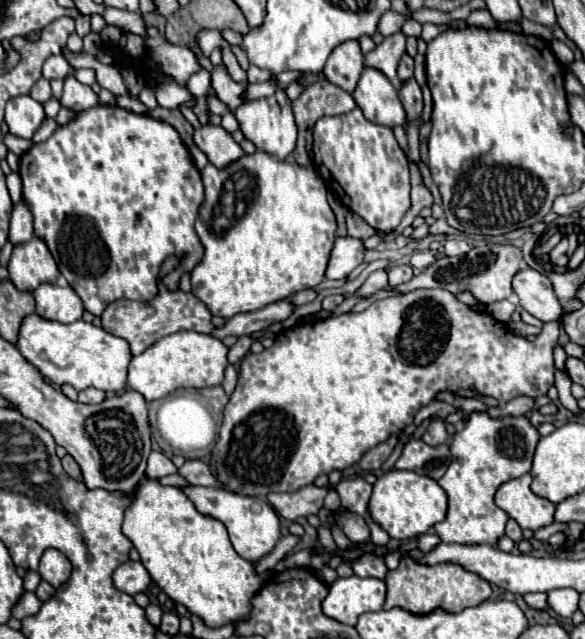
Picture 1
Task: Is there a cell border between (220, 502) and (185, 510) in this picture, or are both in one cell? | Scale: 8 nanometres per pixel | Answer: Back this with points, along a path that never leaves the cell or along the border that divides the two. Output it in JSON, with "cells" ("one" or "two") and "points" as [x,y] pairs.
{"cells":"two","points":[[181,488],[181,491],[189,497],[199,513],[223,523],[227,528],[235,551],[243,559],[256,564]]}

